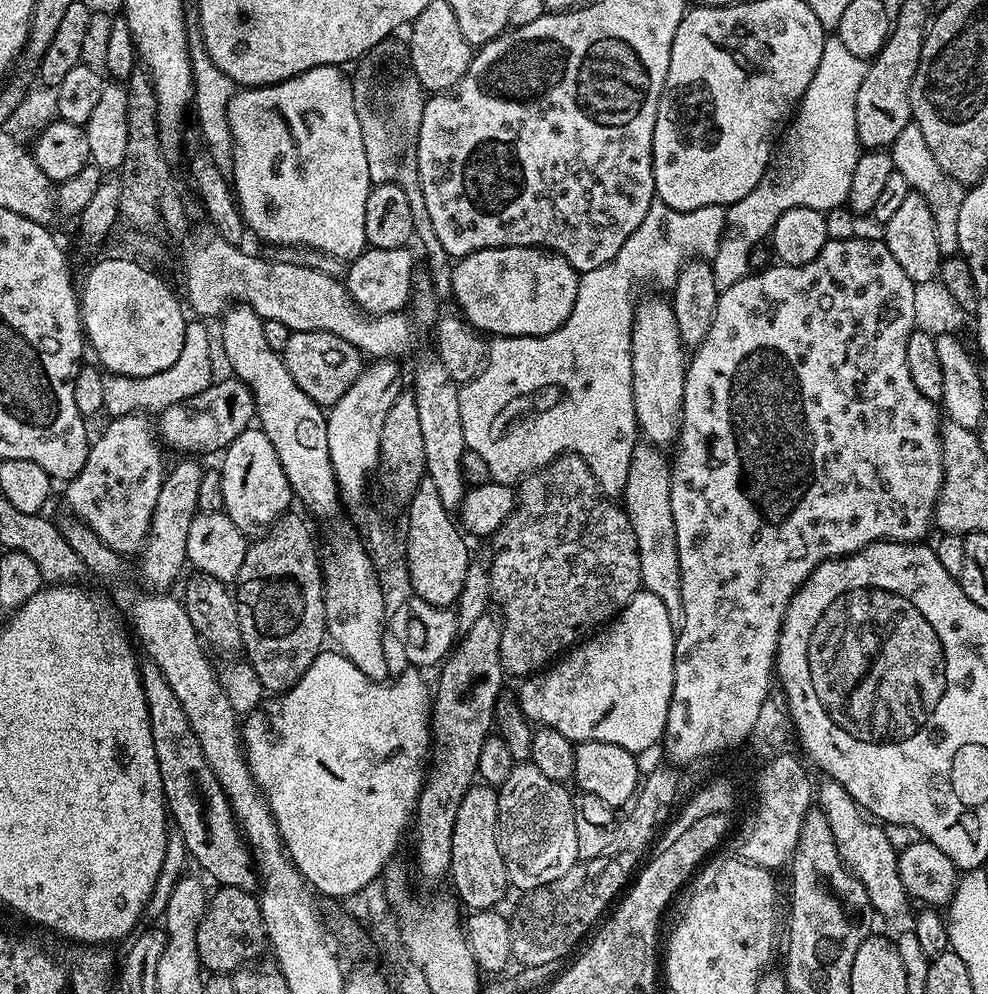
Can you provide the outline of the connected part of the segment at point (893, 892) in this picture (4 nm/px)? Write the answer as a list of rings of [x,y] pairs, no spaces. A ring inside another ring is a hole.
[[[824,778],[821,781],[814,788],[815,803],[830,822],[844,865],[858,878],[858,882],[862,882],[862,886],[866,886],[873,913],[880,915],[881,912],[884,916],[902,915],[910,905],[910,897],[902,886],[896,861],[898,853],[894,846],[890,846],[890,838],[886,838],[884,824],[870,818],[869,813],[861,808],[858,801],[837,780]]]

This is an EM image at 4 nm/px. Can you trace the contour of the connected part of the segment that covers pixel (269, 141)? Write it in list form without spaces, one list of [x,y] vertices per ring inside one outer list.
[[[335,64],[318,66],[306,70],[289,80],[277,84],[268,84],[265,88],[244,88],[233,95],[228,106],[230,130],[233,136],[233,158],[230,171],[230,184],[234,189],[236,205],[244,219],[247,231],[268,244],[305,244],[303,247],[317,252],[334,254],[341,262],[351,262],[364,253],[368,244],[366,238],[366,198],[372,193],[374,185],[370,180],[369,167],[366,164],[366,151],[362,142],[361,125],[354,112],[353,77],[344,73],[343,67]]]

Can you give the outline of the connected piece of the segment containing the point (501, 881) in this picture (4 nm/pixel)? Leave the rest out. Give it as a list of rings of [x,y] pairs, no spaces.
[[[473,783],[462,798],[462,806],[458,806],[458,818],[454,818],[454,838],[450,846],[450,881],[452,880],[453,886],[456,887],[457,897],[455,896],[455,899],[465,909],[468,907],[468,910],[495,909],[499,905],[496,903],[503,898],[504,891],[509,891],[510,888],[506,866],[502,862],[502,854],[498,851],[498,842],[496,841],[496,827],[498,826],[498,798],[496,793],[497,789],[486,783]]]

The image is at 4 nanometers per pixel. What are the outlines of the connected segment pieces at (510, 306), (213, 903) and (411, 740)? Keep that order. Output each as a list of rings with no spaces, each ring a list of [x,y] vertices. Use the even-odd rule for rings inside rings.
[[[514,246],[513,248],[487,248],[478,250],[469,256],[461,256],[455,261],[452,269],[452,296],[460,309],[459,315],[468,323],[472,324],[482,334],[495,338],[498,336],[545,336],[555,330],[555,328],[564,323],[564,318],[569,316],[574,310],[574,298],[578,298],[578,282],[581,273],[577,272],[576,267],[559,252],[549,252],[547,248],[523,248]]]
[[[217,887],[211,893],[208,901],[208,909],[202,914],[202,922],[198,922],[198,934],[196,935],[196,949],[200,959],[201,969],[208,974],[231,974],[239,968],[251,965],[260,956],[260,951],[265,951],[266,937],[264,923],[260,913],[260,901],[253,893],[237,888]]]
[[[325,650],[314,658],[314,662],[286,691],[272,694],[261,702],[242,720],[242,743],[248,758],[248,768],[252,771],[254,782],[263,792],[265,800],[272,811],[274,822],[280,831],[280,837],[288,850],[292,864],[309,885],[317,893],[324,896],[340,896],[347,898],[372,881],[381,879],[384,869],[393,859],[392,854],[410,828],[410,821],[416,811],[416,799],[424,788],[426,779],[426,761],[430,756],[432,742],[432,698],[430,684],[424,681],[425,673],[420,670],[407,670],[400,677],[389,679],[387,682],[371,680],[343,656],[338,650]]]

